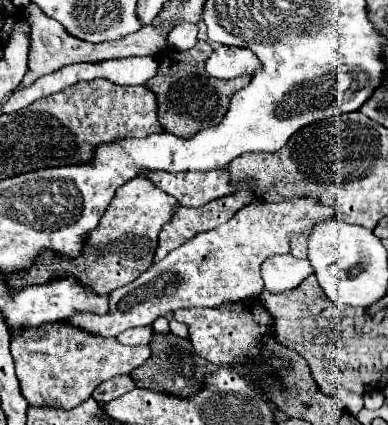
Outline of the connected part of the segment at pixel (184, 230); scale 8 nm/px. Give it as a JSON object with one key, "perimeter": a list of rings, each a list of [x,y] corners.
{"perimeter":[[[238,190],[230,196],[216,198],[200,208],[178,206],[174,218],[162,228],[154,262],[160,262],[168,252],[188,242],[192,236],[228,222],[242,206],[246,206],[252,200],[254,196],[242,196],[242,192]]]}

